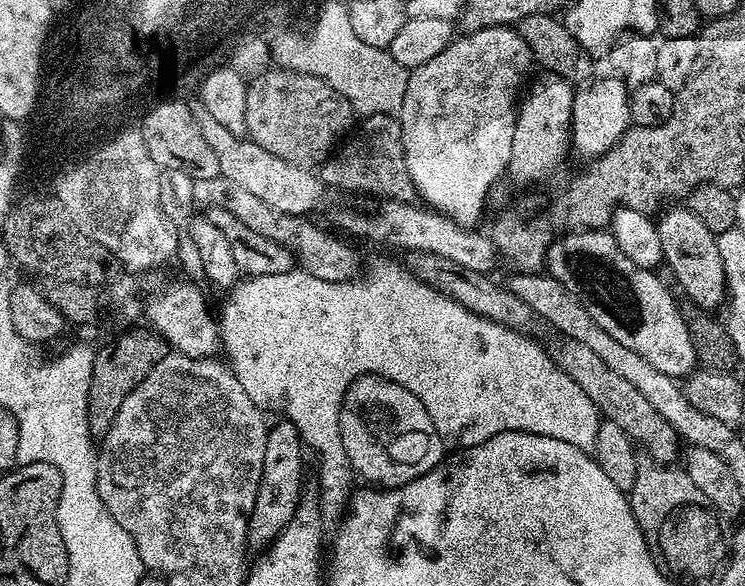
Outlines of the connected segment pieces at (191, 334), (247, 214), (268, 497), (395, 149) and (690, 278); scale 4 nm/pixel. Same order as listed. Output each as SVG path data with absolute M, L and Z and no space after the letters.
M184 278L179 279L170 281L164 292L154 293L149 300L147 297L142 308L143 315L148 315L148 320L152 323L149 325L166 341L169 349L199 360L215 357L222 348L217 317L208 309L208 304L200 293L201 285Z
M219 175L214 178L193 180L193 202L204 210L209 208L226 210L227 213L234 214L234 218L239 218L244 225L250 226L250 230L270 238L270 242L278 242L278 246L286 246L286 250L292 252L295 263L303 271L314 274L314 278L322 278L326 282L346 282L357 279L361 271L355 250L330 233L323 232L312 218L282 214L266 206L266 202L254 198L254 194L248 193L243 186L230 182L230 178Z
M280 418L277 424L273 423L269 427L266 450L262 457L262 478L248 523L248 542L253 549L263 550L273 544L280 531L290 522L290 518L294 518L300 505L300 479L304 476L304 456L306 457L304 442L292 420Z
M379 112L373 116L365 116L359 122L360 129L356 133L353 131L319 165L321 184L330 188L357 188L358 191L369 192L372 196L384 196L383 198L397 200L403 204L413 203L417 199L416 187L404 165L399 119L395 115Z
M686 206L669 207L659 217L657 230L665 265L674 274L677 287L685 291L685 297L708 312L716 310L712 308L720 304L722 306L727 295L727 284L715 233L708 230Z

